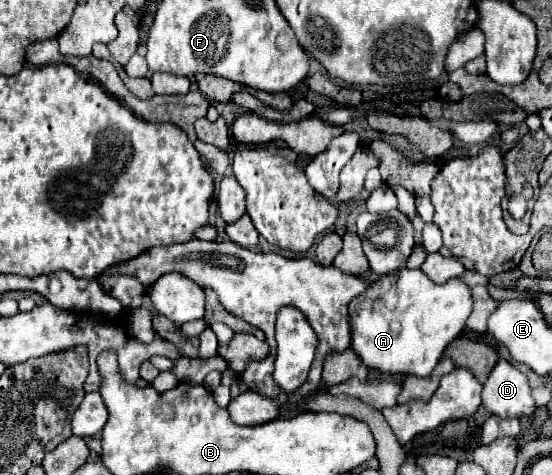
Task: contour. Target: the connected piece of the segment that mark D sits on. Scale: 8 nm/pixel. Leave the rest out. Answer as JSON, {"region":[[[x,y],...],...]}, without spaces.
{"region":[[[498,359],[490,371],[482,389],[482,405],[500,419],[532,415],[536,407],[526,375],[506,359]]]}

